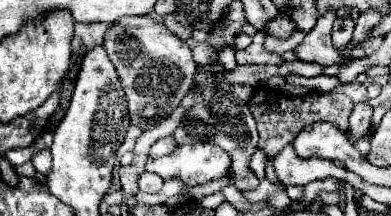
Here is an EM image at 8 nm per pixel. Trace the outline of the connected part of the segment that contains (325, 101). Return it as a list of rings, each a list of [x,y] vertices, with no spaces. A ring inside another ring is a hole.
[[[261,86],[257,90],[259,92],[255,92],[255,96],[249,100],[249,108],[251,108],[251,114],[253,114],[257,128],[259,128],[259,148],[267,156],[279,154],[283,146],[293,142],[293,138],[307,124],[313,124],[313,122],[333,122],[337,128],[347,130],[347,118],[349,118],[349,112],[353,108],[353,102],[347,94],[341,94],[341,96],[337,96],[337,94],[313,94],[313,96],[303,96],[303,98],[289,98],[289,96],[273,92],[267,86]]]

